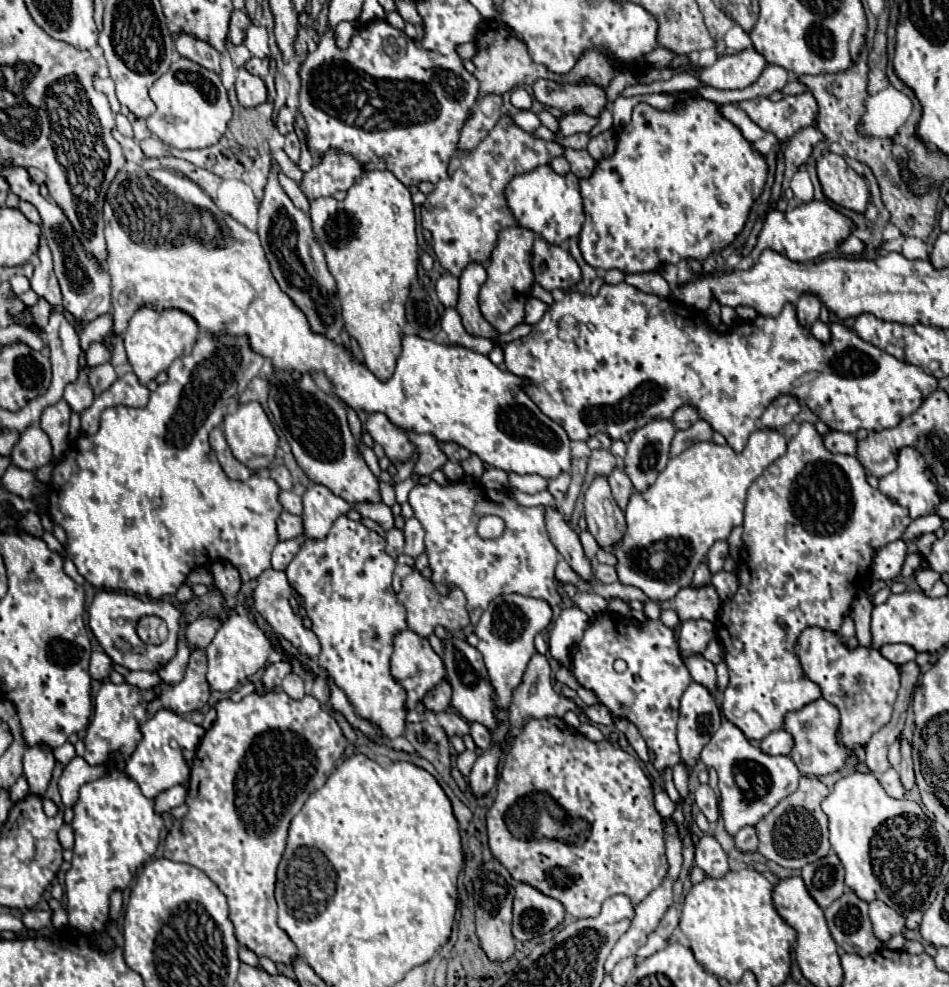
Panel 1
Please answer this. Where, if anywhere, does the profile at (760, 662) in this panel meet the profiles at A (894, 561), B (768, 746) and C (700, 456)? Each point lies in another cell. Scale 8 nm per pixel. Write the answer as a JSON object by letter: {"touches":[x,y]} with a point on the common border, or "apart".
{"A":{"touches":[876,550]},"B":{"touches":[770,733]},"C":{"touches":[758,476]}}

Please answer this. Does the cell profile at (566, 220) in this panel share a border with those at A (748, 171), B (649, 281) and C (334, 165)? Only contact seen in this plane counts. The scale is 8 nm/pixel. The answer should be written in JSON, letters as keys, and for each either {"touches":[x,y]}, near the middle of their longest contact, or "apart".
{"A":{"touches":[582,205]},"B":"apart","C":"apart"}

